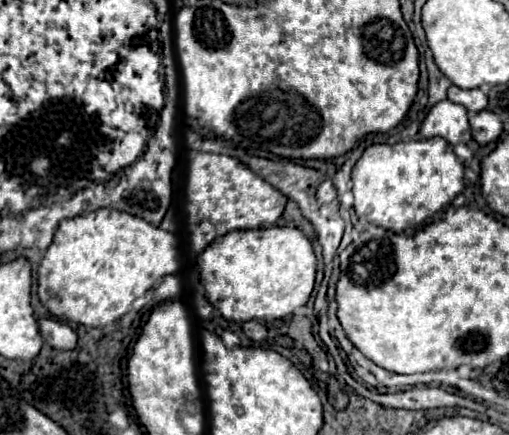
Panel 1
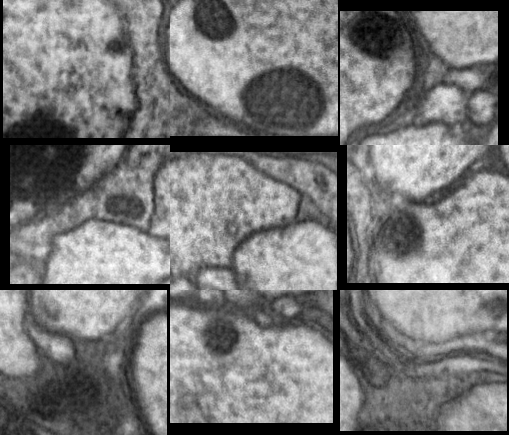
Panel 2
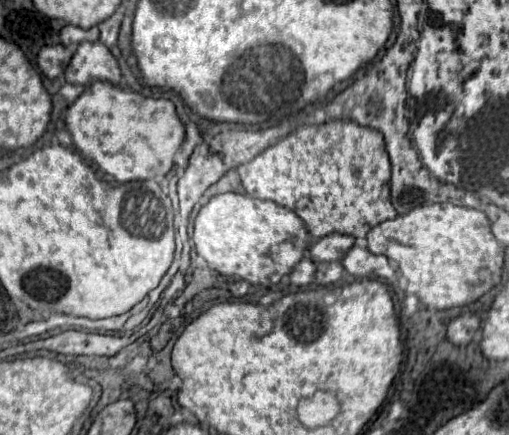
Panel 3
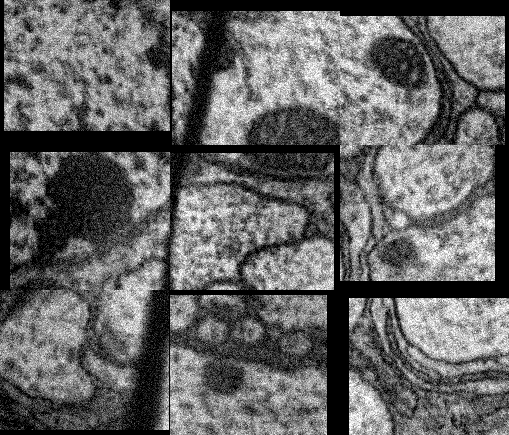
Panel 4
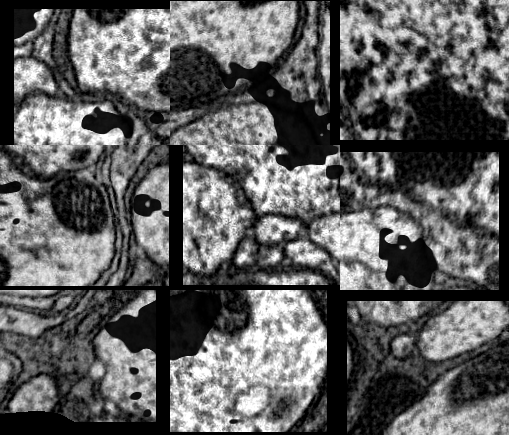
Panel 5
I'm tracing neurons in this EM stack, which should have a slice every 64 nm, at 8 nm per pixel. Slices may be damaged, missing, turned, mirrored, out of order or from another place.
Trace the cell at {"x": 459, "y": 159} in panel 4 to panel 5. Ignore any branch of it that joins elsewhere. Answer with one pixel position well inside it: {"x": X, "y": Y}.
{"x": 70, "y": 142}

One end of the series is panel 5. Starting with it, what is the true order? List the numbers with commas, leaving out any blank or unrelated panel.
5, 3, 1, 2, 4

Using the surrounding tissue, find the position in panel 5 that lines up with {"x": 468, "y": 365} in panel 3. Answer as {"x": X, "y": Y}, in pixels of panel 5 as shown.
{"x": 412, "y": 366}

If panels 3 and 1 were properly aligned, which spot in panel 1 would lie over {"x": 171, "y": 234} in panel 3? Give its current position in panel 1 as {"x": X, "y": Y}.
{"x": 334, "y": 281}

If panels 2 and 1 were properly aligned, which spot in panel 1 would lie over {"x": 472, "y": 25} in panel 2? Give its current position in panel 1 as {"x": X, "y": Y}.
{"x": 487, "y": 46}

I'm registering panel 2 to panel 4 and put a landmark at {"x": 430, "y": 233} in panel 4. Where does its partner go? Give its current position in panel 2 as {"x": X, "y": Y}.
{"x": 431, "y": 209}

